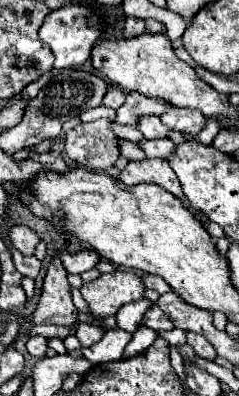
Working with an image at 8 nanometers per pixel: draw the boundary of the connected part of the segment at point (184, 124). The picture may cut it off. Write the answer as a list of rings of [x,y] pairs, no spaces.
[[[170,108],[162,118],[160,118],[170,130],[178,130],[188,136],[196,136],[208,122],[202,112],[188,110],[188,108]]]

